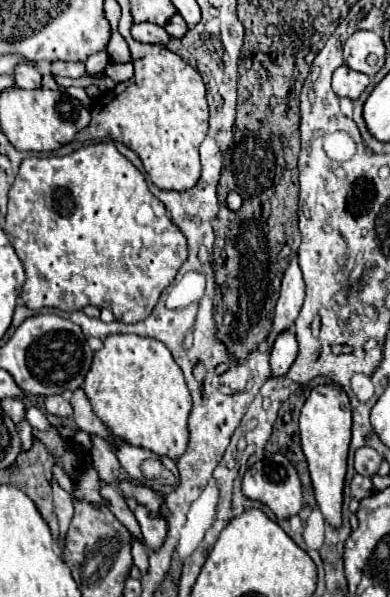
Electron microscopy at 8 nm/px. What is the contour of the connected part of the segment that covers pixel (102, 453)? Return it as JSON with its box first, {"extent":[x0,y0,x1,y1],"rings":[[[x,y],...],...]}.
{"extent":[90,433,122,485],"rings":[[[92,433],[90,455],[92,455],[92,465],[94,465],[96,473],[100,475],[100,479],[114,485],[114,481],[122,475],[122,467],[116,459],[112,447],[108,447],[108,441]]]}

